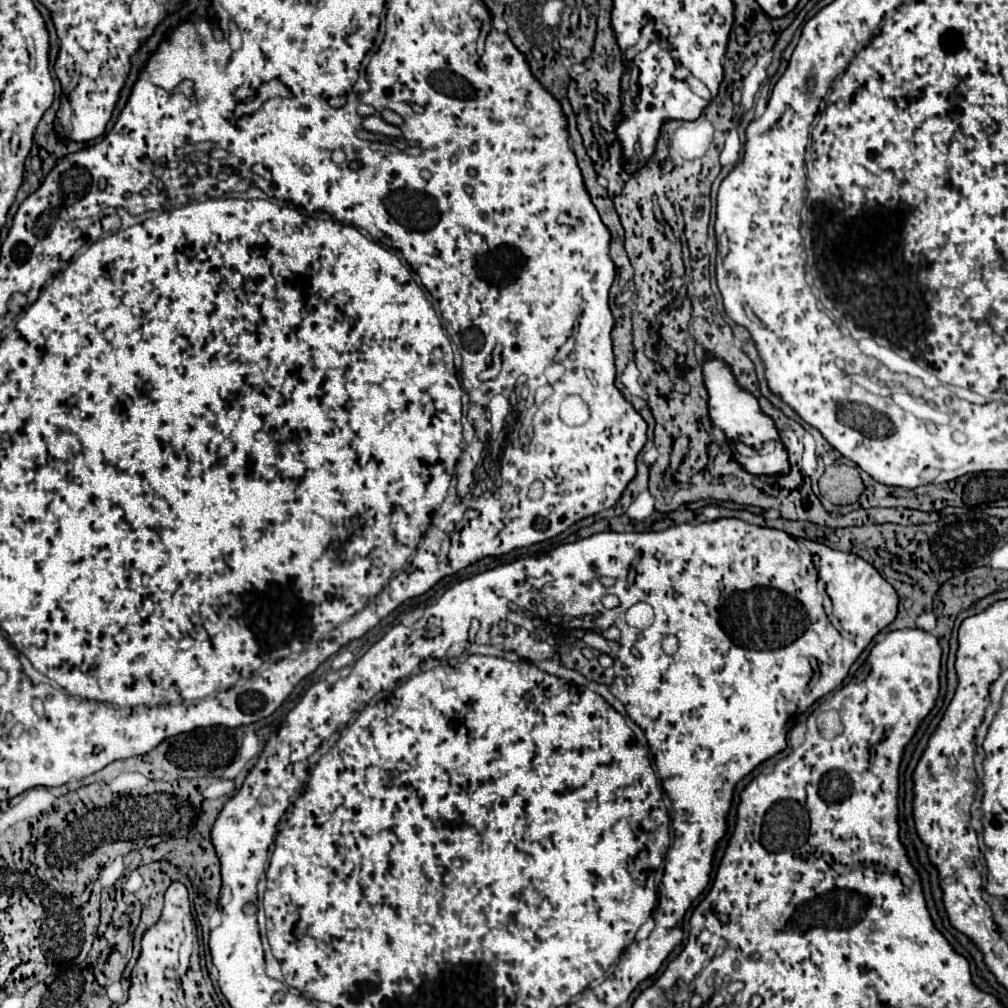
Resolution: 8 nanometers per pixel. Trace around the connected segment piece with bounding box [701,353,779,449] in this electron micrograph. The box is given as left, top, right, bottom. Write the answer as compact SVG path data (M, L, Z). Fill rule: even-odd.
M707 353L705 361L701 365L701 373L703 373L705 389L709 393L709 419L711 419L713 427L719 427L725 433L729 443L741 441L747 447L761 449L765 443L779 439L779 429L777 429L775 421L761 411L757 397L737 383L737 379L731 371L731 365L727 361L717 357L715 353Z

